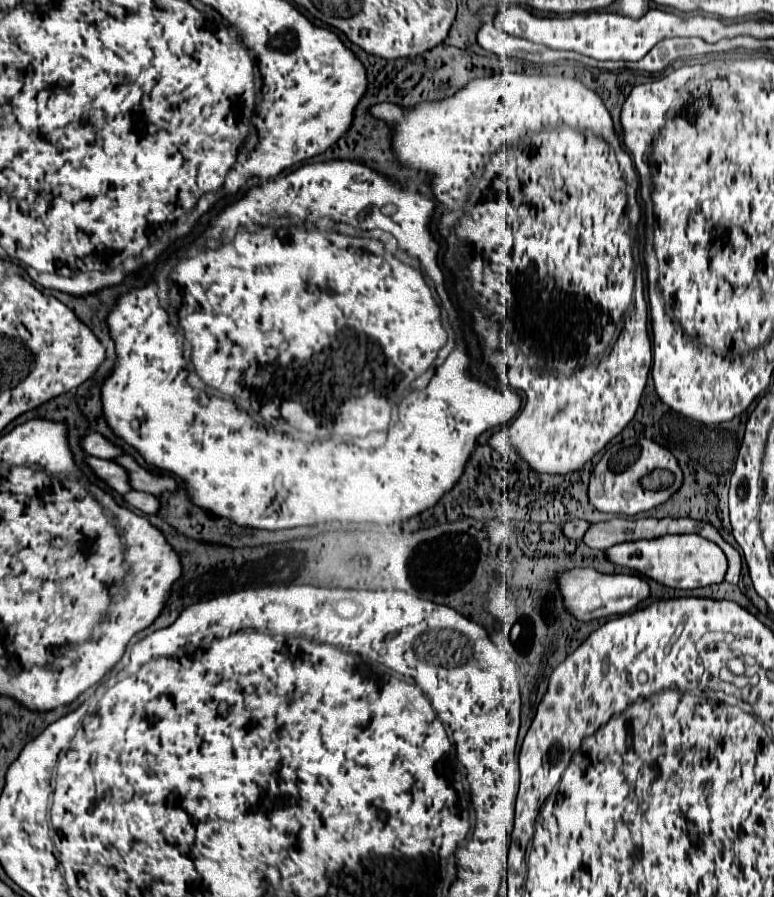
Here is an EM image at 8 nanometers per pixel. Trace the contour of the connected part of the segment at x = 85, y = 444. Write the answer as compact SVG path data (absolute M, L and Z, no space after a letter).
M87 433L79 439L79 447L87 453L87 455L93 455L93 457L99 457L99 459L113 459L113 457L119 457L123 451L117 449L115 445L111 445L105 437L101 437L99 433Z

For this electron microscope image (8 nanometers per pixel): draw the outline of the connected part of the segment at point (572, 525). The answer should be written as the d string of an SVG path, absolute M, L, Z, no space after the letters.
M575 519L575 521L565 523L561 529L563 529L563 535L565 535L567 539L581 539L581 537L583 537L583 533L587 531L587 527L589 527L589 523L587 523L587 521Z

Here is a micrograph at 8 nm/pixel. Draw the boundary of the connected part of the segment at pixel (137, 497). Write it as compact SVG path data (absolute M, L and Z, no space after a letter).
M129 491L129 493L123 495L123 499L125 499L129 505L133 505L135 509L143 511L145 515L153 515L153 513L157 513L157 509L159 509L157 497L155 497L155 495L149 495L149 493Z

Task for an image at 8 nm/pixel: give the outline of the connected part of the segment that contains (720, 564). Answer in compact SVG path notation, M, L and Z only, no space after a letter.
M695 533L665 535L661 539L619 543L619 545L609 547L605 551L605 557L613 565L629 567L629 569L641 573L643 577L653 579L653 581L657 581L665 587L673 587L673 589L697 589L697 587L721 583L725 569L727 569L723 551L715 543L703 539Z

